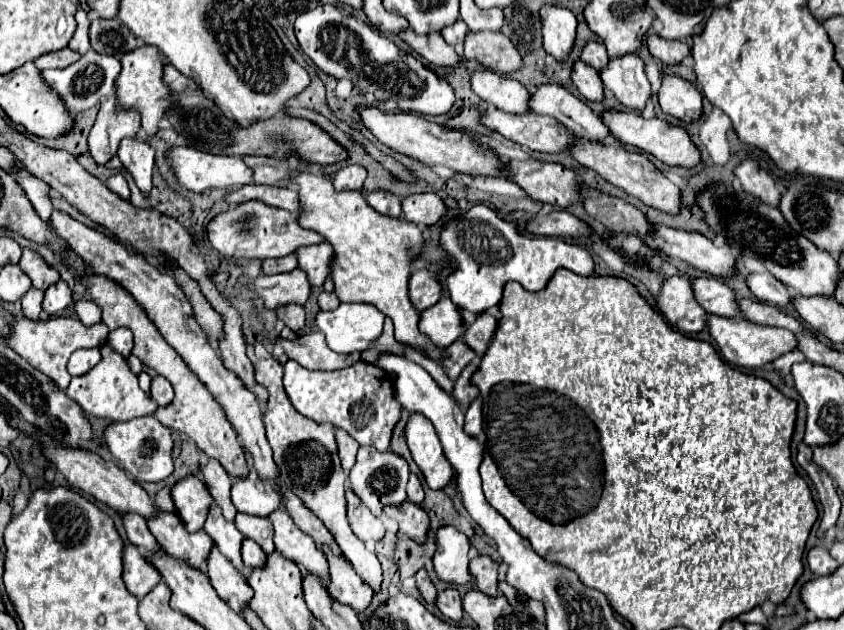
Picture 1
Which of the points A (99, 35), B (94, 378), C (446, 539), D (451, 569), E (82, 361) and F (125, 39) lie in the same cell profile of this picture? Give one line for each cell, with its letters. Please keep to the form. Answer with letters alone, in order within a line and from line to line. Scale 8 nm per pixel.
A F
B
C D
E

